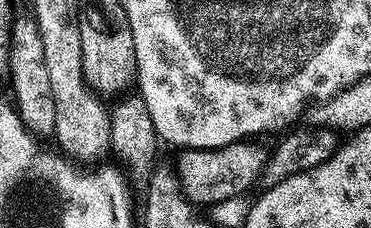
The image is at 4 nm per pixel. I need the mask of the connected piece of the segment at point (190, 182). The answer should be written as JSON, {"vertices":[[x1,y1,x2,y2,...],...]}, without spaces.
{"vertices":[[241,141,219,147,216,151,185,150,180,159,178,174,184,196,201,208,213,205,239,195,249,194,252,186,261,182,261,175,267,167,270,151,259,147,256,141]]}

